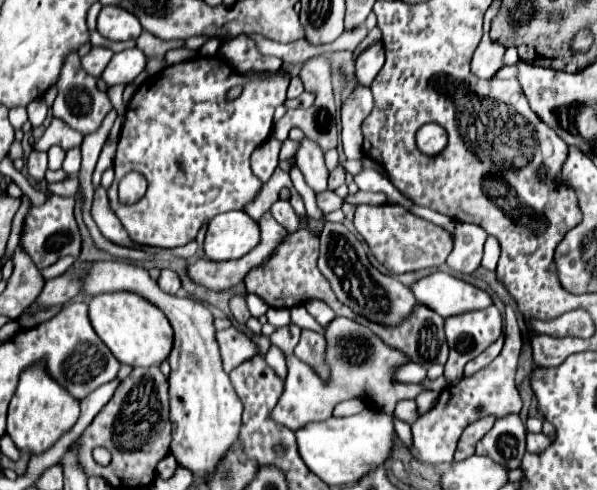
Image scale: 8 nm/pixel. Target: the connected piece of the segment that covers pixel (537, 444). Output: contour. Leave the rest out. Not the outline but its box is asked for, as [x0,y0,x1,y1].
[527,432,551,454]

